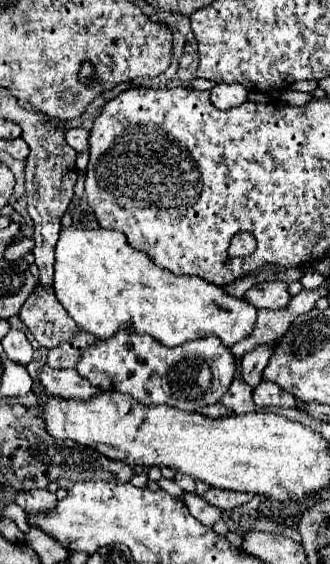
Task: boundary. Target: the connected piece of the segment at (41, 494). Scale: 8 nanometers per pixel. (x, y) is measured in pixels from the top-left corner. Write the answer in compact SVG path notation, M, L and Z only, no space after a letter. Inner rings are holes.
M35 489L35 491L21 491L17 495L17 505L21 505L27 513L43 513L55 507L57 497L55 493L49 493L47 489Z

